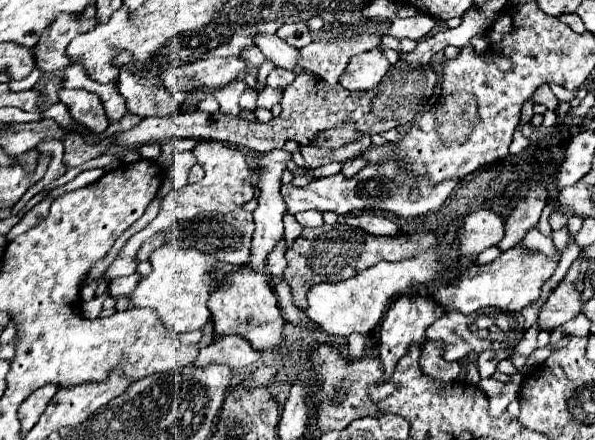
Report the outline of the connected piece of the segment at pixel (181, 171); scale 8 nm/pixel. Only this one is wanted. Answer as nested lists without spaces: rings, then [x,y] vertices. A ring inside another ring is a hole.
[[[184,151],[182,155],[173,159],[167,171],[167,177],[170,177],[170,181],[172,181],[172,189],[180,189],[188,183],[188,169],[194,163],[196,163],[196,159],[194,159],[194,153],[190,153],[190,151]]]

